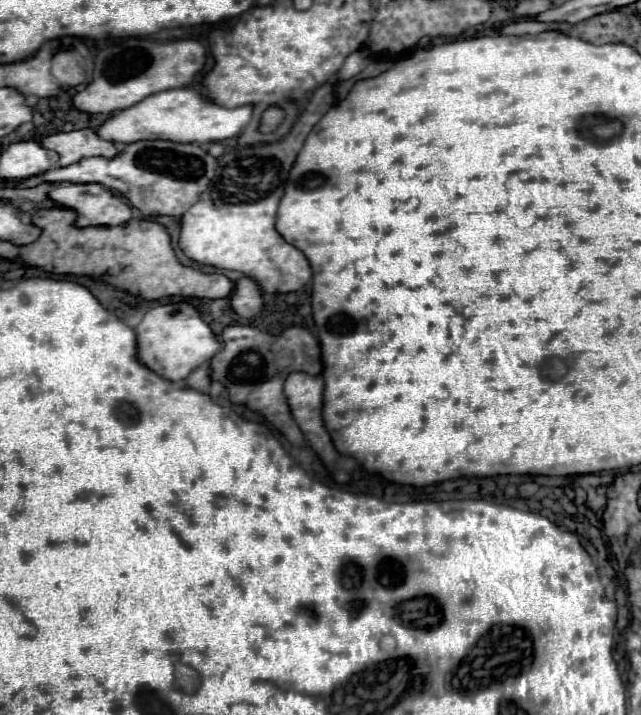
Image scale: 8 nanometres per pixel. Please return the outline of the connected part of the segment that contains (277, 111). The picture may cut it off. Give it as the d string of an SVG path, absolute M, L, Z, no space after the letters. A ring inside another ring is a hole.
M271 106L271 108L267 108L267 110L261 114L259 132L269 134L269 132L273 132L283 120L285 120L285 112L283 112L281 108L277 108L277 106Z

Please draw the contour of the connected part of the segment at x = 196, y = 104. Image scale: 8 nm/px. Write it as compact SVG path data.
M173 88L147 96L131 108L125 108L107 118L99 128L99 138L131 144L137 140L175 140L175 142L219 142L239 136L251 120L251 106L223 108L205 100L193 88Z

